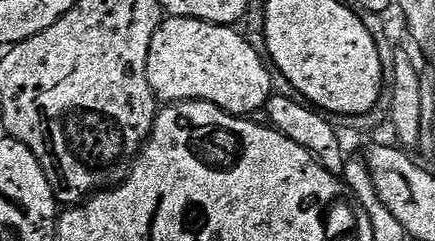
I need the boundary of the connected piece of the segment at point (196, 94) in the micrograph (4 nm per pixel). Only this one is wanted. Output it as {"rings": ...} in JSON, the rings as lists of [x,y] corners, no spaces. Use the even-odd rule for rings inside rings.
{"rings":[[[171,16],[160,24],[153,42],[149,46],[147,73],[149,86],[156,98],[163,102],[180,100],[204,100],[231,116],[254,117],[266,109],[267,101],[273,95],[271,89],[272,69],[268,61],[234,27],[225,24],[210,24],[204,20],[194,20],[188,16]]]}

